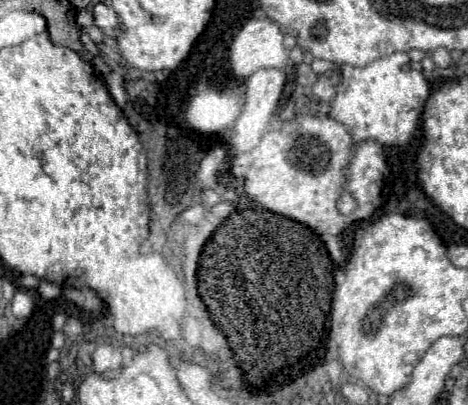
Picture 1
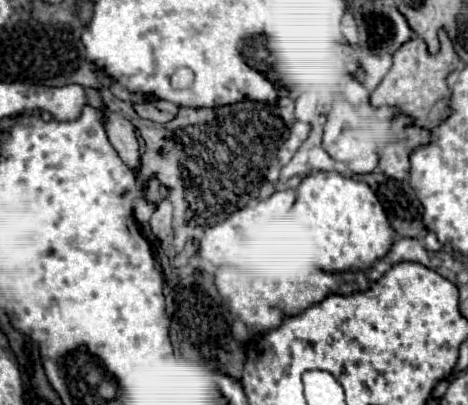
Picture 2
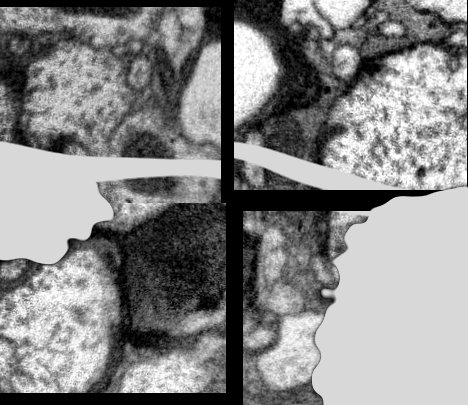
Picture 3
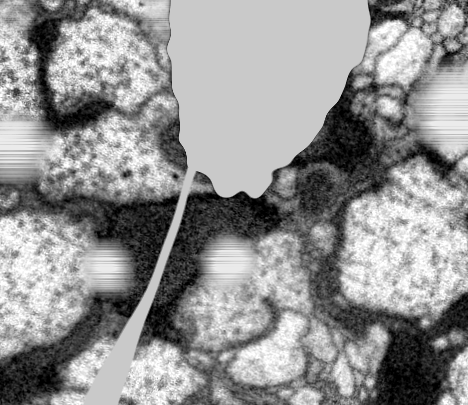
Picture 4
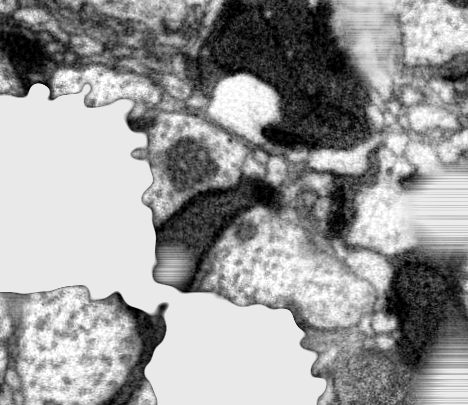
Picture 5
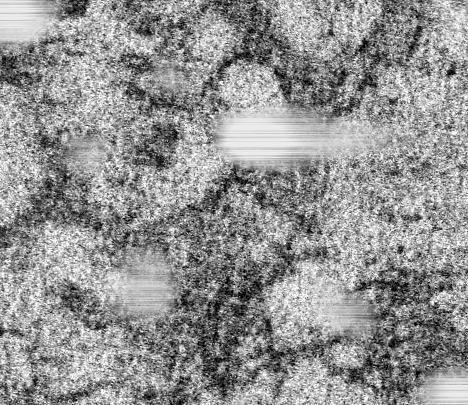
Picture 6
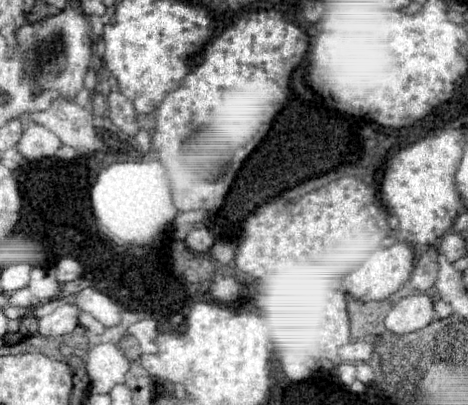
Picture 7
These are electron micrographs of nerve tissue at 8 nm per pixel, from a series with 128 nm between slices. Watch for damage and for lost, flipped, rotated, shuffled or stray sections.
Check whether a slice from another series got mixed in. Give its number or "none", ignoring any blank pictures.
2

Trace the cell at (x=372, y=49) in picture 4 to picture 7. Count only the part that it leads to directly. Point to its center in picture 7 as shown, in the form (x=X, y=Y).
(x=12, y=278)

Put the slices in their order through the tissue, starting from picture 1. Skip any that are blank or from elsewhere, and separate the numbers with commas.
1, 6, 3, 4, 7, 5

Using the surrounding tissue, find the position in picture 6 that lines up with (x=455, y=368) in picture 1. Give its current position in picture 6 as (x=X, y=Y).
(x=6, y=373)

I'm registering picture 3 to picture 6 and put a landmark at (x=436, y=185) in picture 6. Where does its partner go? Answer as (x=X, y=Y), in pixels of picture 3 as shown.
(x=425, y=179)

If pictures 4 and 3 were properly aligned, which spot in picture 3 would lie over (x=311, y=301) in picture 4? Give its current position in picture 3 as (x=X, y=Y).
(x=320, y=308)

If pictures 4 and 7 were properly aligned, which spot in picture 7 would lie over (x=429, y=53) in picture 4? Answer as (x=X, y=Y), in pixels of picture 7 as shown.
(x=23, y=317)

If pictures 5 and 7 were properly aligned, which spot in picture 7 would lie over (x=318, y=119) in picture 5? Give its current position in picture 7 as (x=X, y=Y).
(x=136, y=276)

